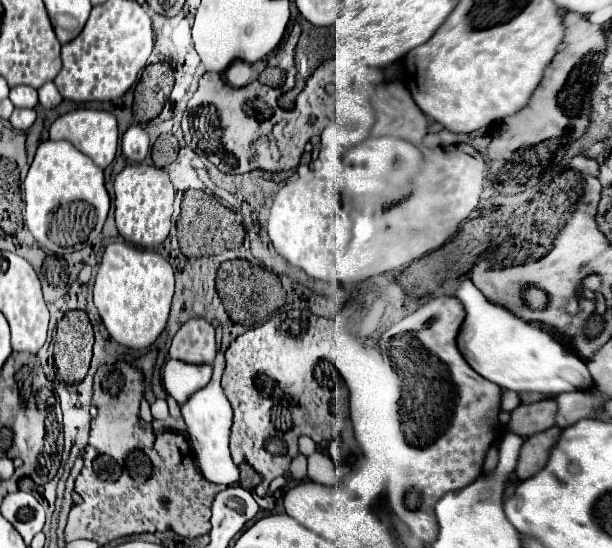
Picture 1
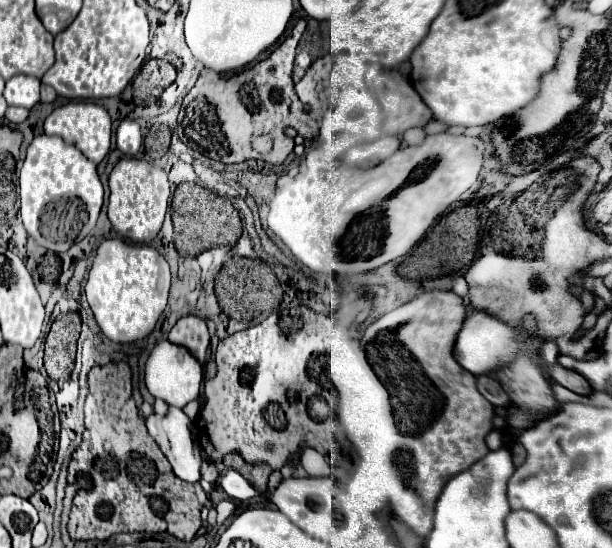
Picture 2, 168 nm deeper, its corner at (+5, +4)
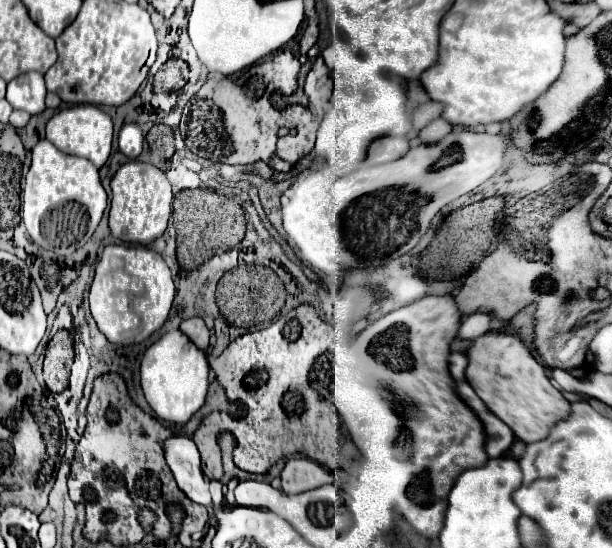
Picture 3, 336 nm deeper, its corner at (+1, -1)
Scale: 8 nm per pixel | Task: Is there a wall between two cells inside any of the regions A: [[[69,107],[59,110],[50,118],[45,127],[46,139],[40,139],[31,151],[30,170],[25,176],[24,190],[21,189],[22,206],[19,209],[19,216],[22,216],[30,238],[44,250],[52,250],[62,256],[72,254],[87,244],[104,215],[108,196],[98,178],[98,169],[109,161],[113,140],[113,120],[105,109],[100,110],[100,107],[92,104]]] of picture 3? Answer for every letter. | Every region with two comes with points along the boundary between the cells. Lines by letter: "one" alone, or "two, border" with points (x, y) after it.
A: two, border (46, 139), (51, 141), (61, 151), (85, 157), (97, 169)

